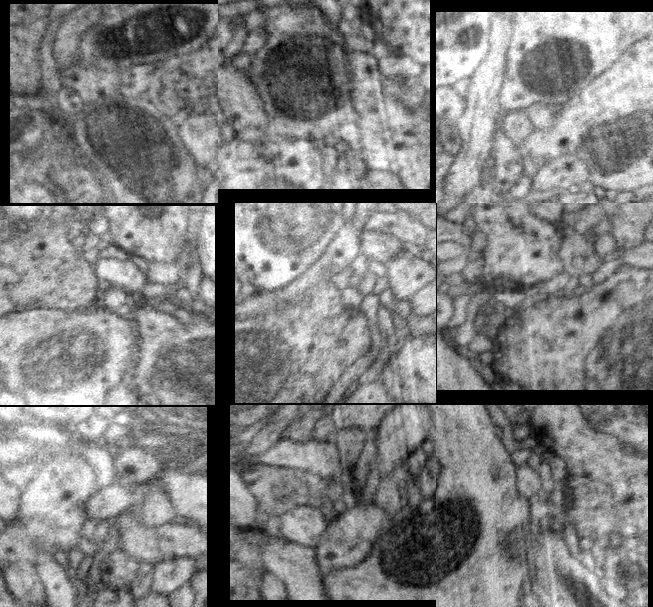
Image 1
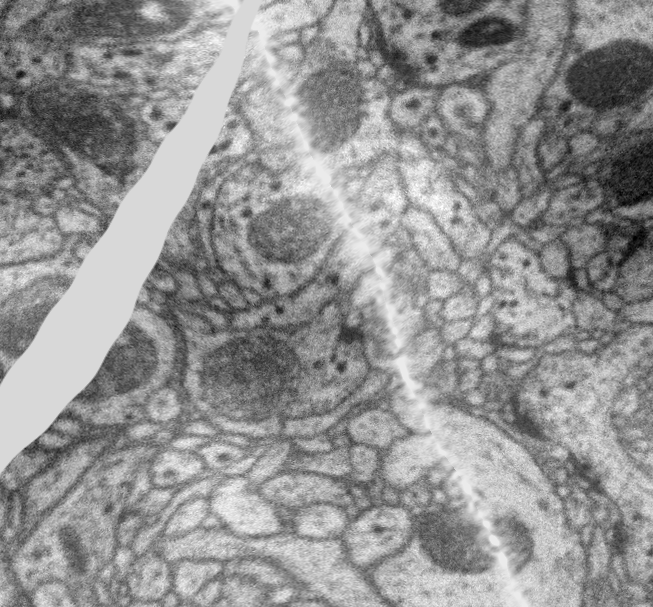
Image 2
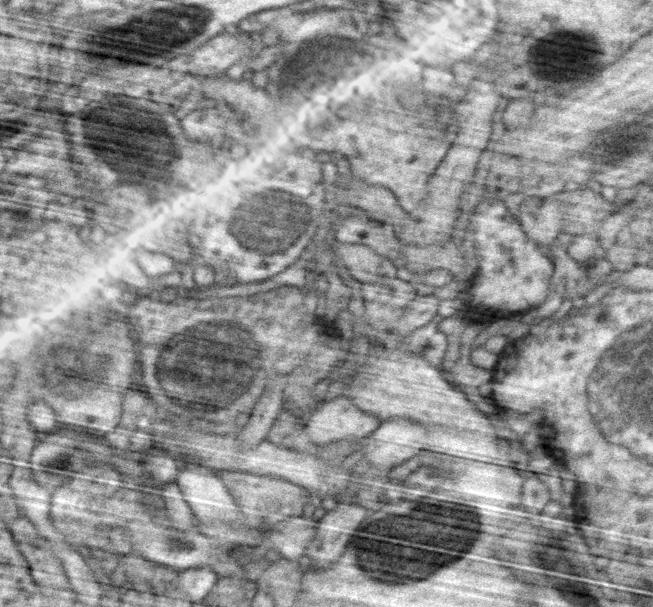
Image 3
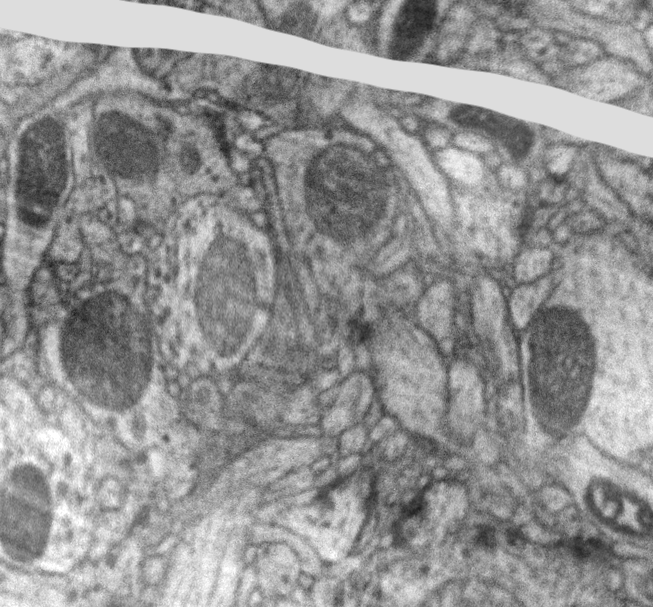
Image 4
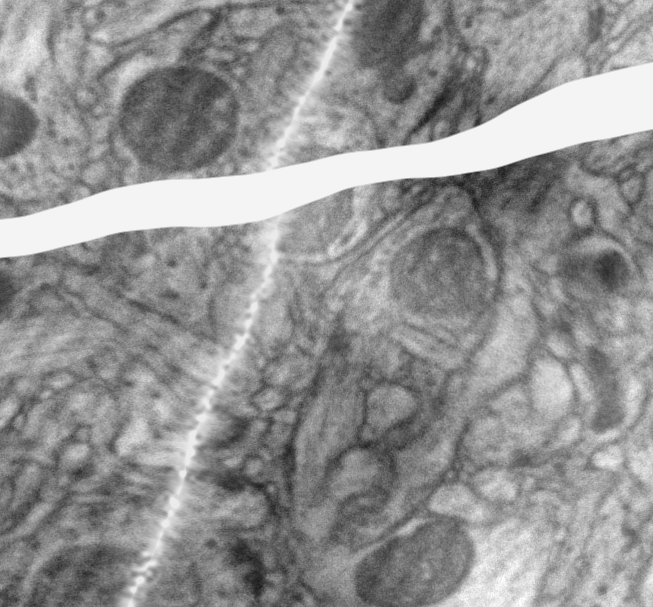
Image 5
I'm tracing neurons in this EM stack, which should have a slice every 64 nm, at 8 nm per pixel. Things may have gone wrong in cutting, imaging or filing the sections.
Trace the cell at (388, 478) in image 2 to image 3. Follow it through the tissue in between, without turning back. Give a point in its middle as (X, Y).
(392, 443)

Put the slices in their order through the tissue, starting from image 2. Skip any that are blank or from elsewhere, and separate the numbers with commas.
2, 1, 3, 5, 4

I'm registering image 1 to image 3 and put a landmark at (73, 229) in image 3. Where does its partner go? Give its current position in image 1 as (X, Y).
(66, 236)

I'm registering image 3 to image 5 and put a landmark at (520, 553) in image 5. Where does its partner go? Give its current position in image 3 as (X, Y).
(320, 606)

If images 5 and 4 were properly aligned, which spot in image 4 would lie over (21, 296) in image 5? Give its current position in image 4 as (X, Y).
(139, 590)

